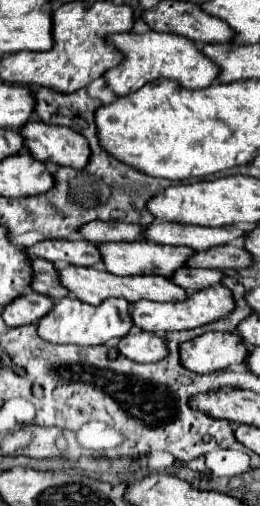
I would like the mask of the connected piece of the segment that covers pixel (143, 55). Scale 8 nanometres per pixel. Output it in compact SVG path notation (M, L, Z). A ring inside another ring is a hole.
M146 31L142 35L114 33L106 37L106 43L114 45L122 53L122 63L104 73L108 87L116 95L134 93L154 79L172 79L186 89L204 89L212 85L218 75L218 67L202 55L198 45L176 33L158 33L158 31Z

